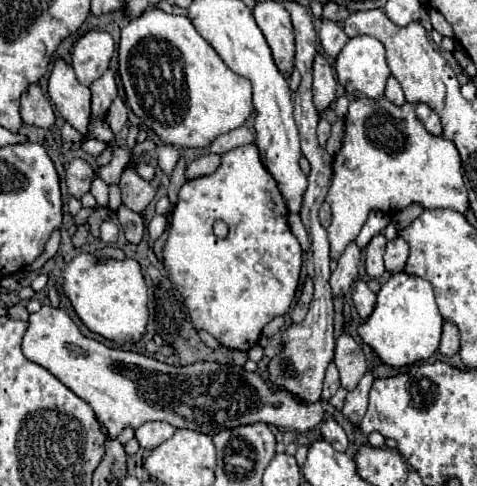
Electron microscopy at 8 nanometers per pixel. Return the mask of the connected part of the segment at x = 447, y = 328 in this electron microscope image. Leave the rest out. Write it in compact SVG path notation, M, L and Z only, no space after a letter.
M446 322L444 324L444 332L442 332L442 342L440 342L440 352L444 356L454 356L460 350L460 332L456 328L454 322Z

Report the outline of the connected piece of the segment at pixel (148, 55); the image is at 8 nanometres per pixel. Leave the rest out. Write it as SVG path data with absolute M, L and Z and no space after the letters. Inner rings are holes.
M148 8L122 28L118 52L132 112L166 144L208 148L216 136L240 128L254 114L250 82L222 62L186 16Z

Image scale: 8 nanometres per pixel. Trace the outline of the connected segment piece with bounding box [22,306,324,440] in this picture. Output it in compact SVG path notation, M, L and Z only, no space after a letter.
M42 306L40 312L30 314L28 322L30 326L22 342L24 356L44 366L62 384L66 384L76 396L80 396L86 404L90 404L100 424L108 430L108 438L112 440L116 440L124 428L136 430L144 422L152 422L152 420L162 420L162 422L172 424L174 428L190 428L190 430L204 432L210 436L226 428L236 428L236 426L254 424L254 422L266 422L266 424L274 424L280 428L306 432L324 420L322 402L316 402L316 404L296 402L292 394L284 390L272 390L256 372L248 372L244 368L222 366L214 362L198 362L192 366L178 366L178 372L176 372L176 366L158 362L152 356L144 356L138 352L126 352L120 348L108 348L98 340L86 338L78 330L74 320L62 308L54 308L54 306Z

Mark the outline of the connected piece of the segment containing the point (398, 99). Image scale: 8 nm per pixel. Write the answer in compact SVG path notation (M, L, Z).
M390 76L388 78L388 82L386 82L386 90L384 90L384 96L390 100L390 102L394 102L394 104L402 104L402 102L406 102L404 100L404 92L402 92L402 88L400 88L400 84L398 84L398 80L394 78L394 76Z

